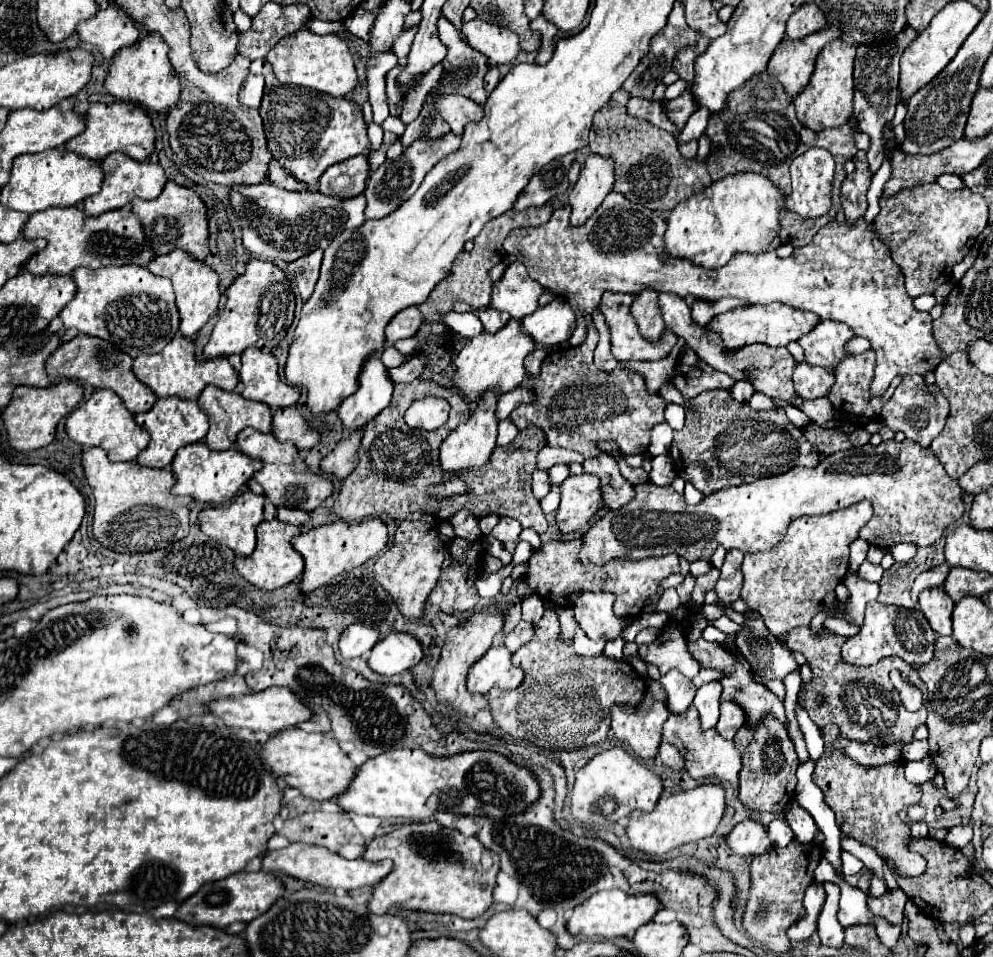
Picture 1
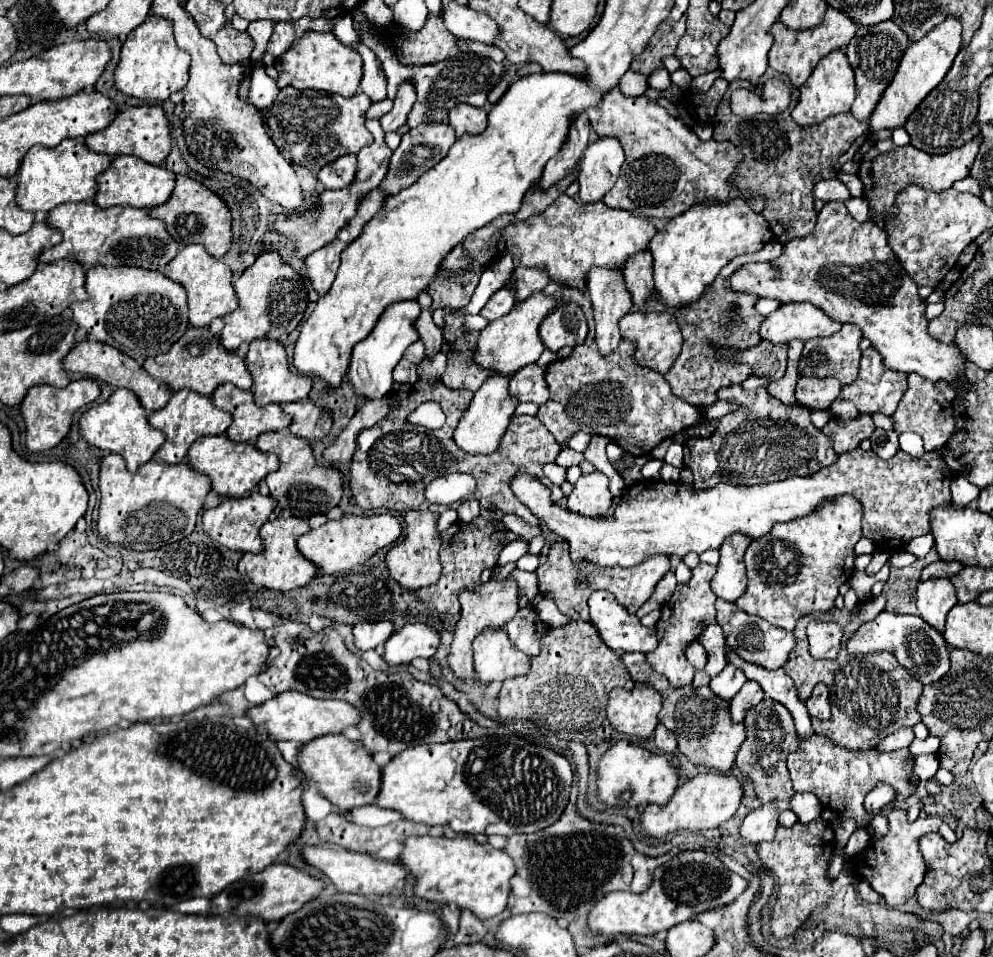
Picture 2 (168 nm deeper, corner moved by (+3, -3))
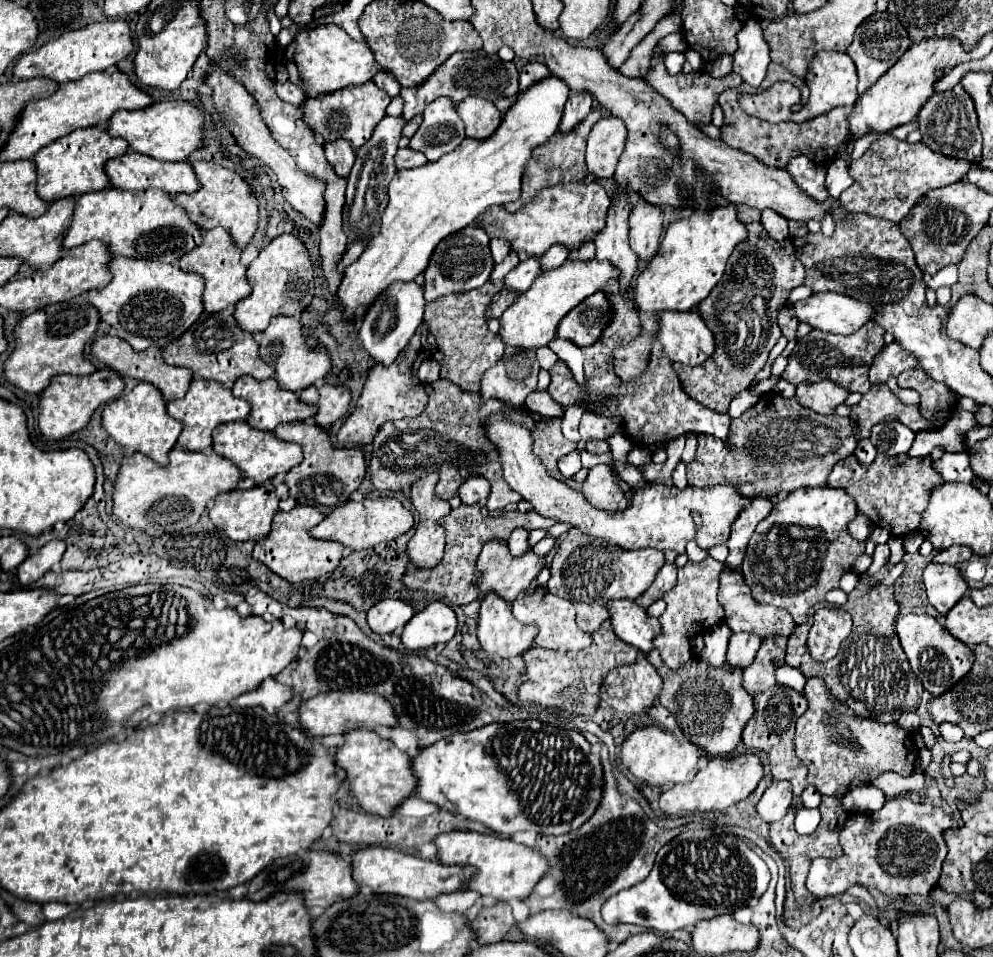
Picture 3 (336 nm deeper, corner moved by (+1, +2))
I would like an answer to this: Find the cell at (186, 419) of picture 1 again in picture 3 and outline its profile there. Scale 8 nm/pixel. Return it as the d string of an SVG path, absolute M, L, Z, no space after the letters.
M193 380L187 394L179 400L173 400L167 404L169 416L185 422L185 428L177 440L177 446L191 450L191 452L211 452L213 450L213 438L211 432L225 422L231 420L245 420L251 412L251 404L245 404L243 398L233 396L229 388L225 388L219 382L213 380Z

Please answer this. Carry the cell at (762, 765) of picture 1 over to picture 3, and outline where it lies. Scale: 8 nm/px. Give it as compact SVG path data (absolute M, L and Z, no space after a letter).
M773 686L765 692L759 692L755 696L755 714L747 722L743 730L743 742L745 746L751 746L755 750L765 750L771 762L771 772L775 782L787 780L793 784L793 794L801 794L803 788L807 786L807 768L801 764L801 760L795 754L795 744L793 744L793 734L795 734L795 722L801 714L805 714L807 708L807 698L803 692L789 690L785 686Z

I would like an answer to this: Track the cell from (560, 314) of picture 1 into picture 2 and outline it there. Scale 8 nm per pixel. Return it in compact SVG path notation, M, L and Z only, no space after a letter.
M569 303L569 305L559 305L559 309L553 309L539 327L541 341L547 349L559 351L561 347L569 345L581 345L587 337L587 321L583 311Z

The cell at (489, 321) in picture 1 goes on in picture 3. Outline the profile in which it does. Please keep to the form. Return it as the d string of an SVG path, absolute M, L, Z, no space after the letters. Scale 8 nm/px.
M533 256L529 260L519 262L507 276L505 276L505 286L517 290L519 294L523 294L525 290L529 290L529 286L533 284L533 280L541 274L541 256Z

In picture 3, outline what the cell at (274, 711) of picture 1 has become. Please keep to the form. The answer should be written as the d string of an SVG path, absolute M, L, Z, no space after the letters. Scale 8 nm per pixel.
M327 692L315 698L309 698L299 708L299 722L305 732L311 736L327 736L327 734L347 734L355 728L377 728L377 726L389 726L395 728L399 718L393 708L393 704L375 692Z

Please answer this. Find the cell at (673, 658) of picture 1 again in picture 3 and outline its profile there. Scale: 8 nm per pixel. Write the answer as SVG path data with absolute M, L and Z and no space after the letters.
M707 556L699 564L687 562L683 568L679 568L677 584L669 592L665 592L663 600L667 602L667 610L659 616L663 632L655 638L655 648L661 652L669 668L679 668L681 664L689 662L693 658L693 652L689 646L691 638L697 634L705 634L707 630L711 630L711 626L723 620L723 608L717 600L721 570L723 570L723 564L713 560L711 556Z

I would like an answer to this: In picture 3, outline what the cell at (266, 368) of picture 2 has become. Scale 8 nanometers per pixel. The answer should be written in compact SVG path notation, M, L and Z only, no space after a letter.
M275 316L271 320L271 324L261 332L259 354L265 362L275 362L275 380L281 384L281 388L287 388L291 392L301 392L309 388L315 380L323 378L331 370L331 358L307 346L303 324L299 318L293 316Z

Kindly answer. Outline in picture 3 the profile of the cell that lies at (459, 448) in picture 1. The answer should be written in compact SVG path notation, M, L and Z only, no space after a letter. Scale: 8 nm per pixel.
M507 346L503 358L489 368L481 378L481 396L509 400L515 406L523 406L525 398L537 386L539 362L533 348Z

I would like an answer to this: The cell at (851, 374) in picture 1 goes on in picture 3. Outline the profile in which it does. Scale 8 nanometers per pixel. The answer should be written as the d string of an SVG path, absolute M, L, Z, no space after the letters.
M897 342L887 344L881 356L877 356L877 360L871 366L871 372L869 372L871 384L887 382L889 376L897 376L905 368L913 368L913 366L917 366L917 358L911 352L903 350Z

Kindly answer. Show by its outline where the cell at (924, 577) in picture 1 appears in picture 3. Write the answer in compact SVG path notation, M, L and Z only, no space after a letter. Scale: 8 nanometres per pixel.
M951 546L947 550L941 550L935 554L933 562L937 564L951 564L951 566L959 566L961 562L969 560L973 556L973 550L967 546Z

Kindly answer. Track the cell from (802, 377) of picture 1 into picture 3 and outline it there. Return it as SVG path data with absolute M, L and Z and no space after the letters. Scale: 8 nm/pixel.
M821 380L817 384L799 384L797 400L801 406L817 412L817 414L833 414L839 404L847 400L849 392L831 380Z

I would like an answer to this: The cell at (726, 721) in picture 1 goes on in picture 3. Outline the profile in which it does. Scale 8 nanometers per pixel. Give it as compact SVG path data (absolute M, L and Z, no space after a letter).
M773 636L765 638L759 652L755 654L753 664L743 672L743 686L749 694L765 692L767 688L775 686L775 670L785 664L785 650L787 650L787 636Z

